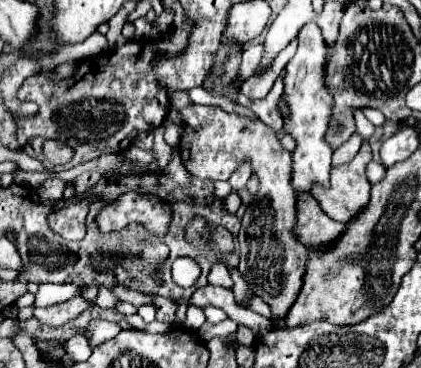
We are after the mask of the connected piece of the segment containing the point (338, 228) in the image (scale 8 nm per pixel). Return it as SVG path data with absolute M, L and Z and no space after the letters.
M301 196L297 200L297 236L307 248L321 248L329 240L337 240L345 232L345 224L331 220L313 196Z

